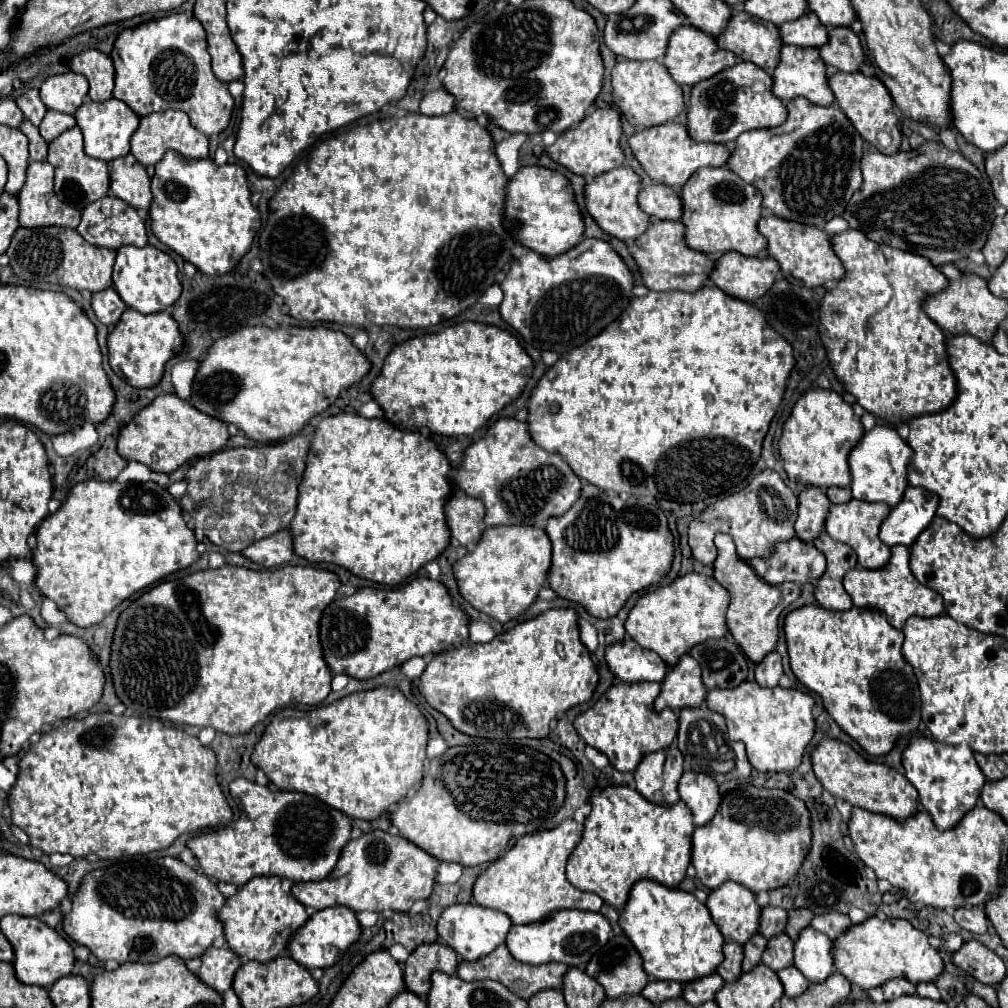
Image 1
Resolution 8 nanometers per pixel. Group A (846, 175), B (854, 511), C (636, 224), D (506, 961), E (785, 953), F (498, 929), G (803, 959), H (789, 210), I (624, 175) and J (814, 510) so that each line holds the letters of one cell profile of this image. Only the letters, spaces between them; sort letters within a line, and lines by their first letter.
A H
B
C I
D
E
F
G
J

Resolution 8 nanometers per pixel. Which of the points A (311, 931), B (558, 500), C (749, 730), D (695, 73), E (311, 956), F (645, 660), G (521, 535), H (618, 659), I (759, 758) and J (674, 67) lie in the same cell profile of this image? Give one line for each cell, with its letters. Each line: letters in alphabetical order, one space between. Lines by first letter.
A E
B
C I
D J
F H
G

